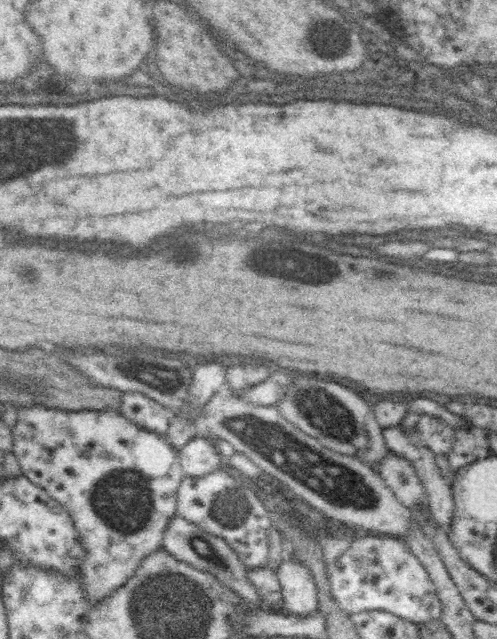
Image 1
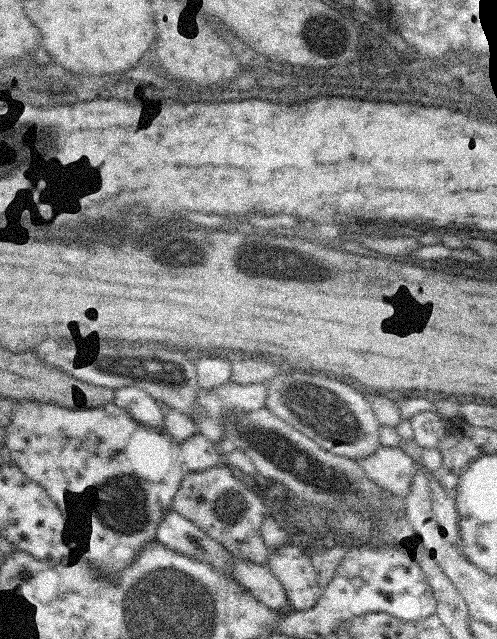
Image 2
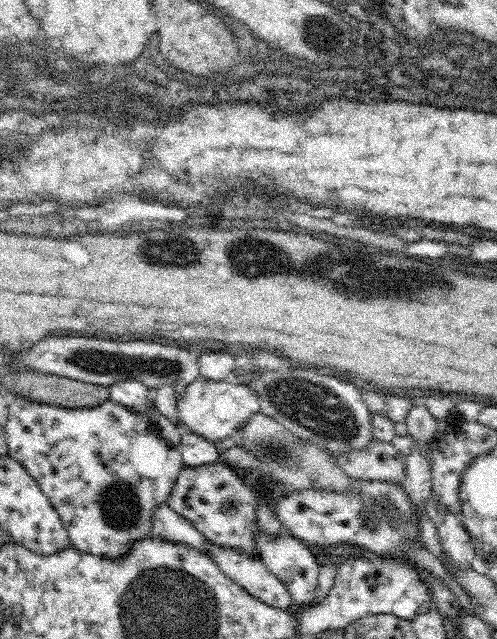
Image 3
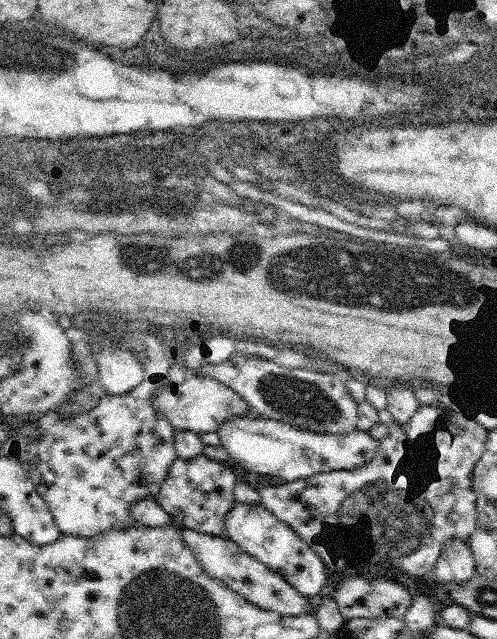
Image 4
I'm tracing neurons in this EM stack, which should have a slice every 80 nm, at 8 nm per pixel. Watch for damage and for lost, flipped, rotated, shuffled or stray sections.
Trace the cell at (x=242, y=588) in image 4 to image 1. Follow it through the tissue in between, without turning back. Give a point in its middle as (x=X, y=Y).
(x=268, y=583)

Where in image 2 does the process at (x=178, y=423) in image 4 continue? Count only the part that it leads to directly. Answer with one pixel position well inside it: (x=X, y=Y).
(x=212, y=405)

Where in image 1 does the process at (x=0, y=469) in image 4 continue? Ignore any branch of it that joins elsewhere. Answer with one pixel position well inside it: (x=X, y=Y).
(x=34, y=526)

